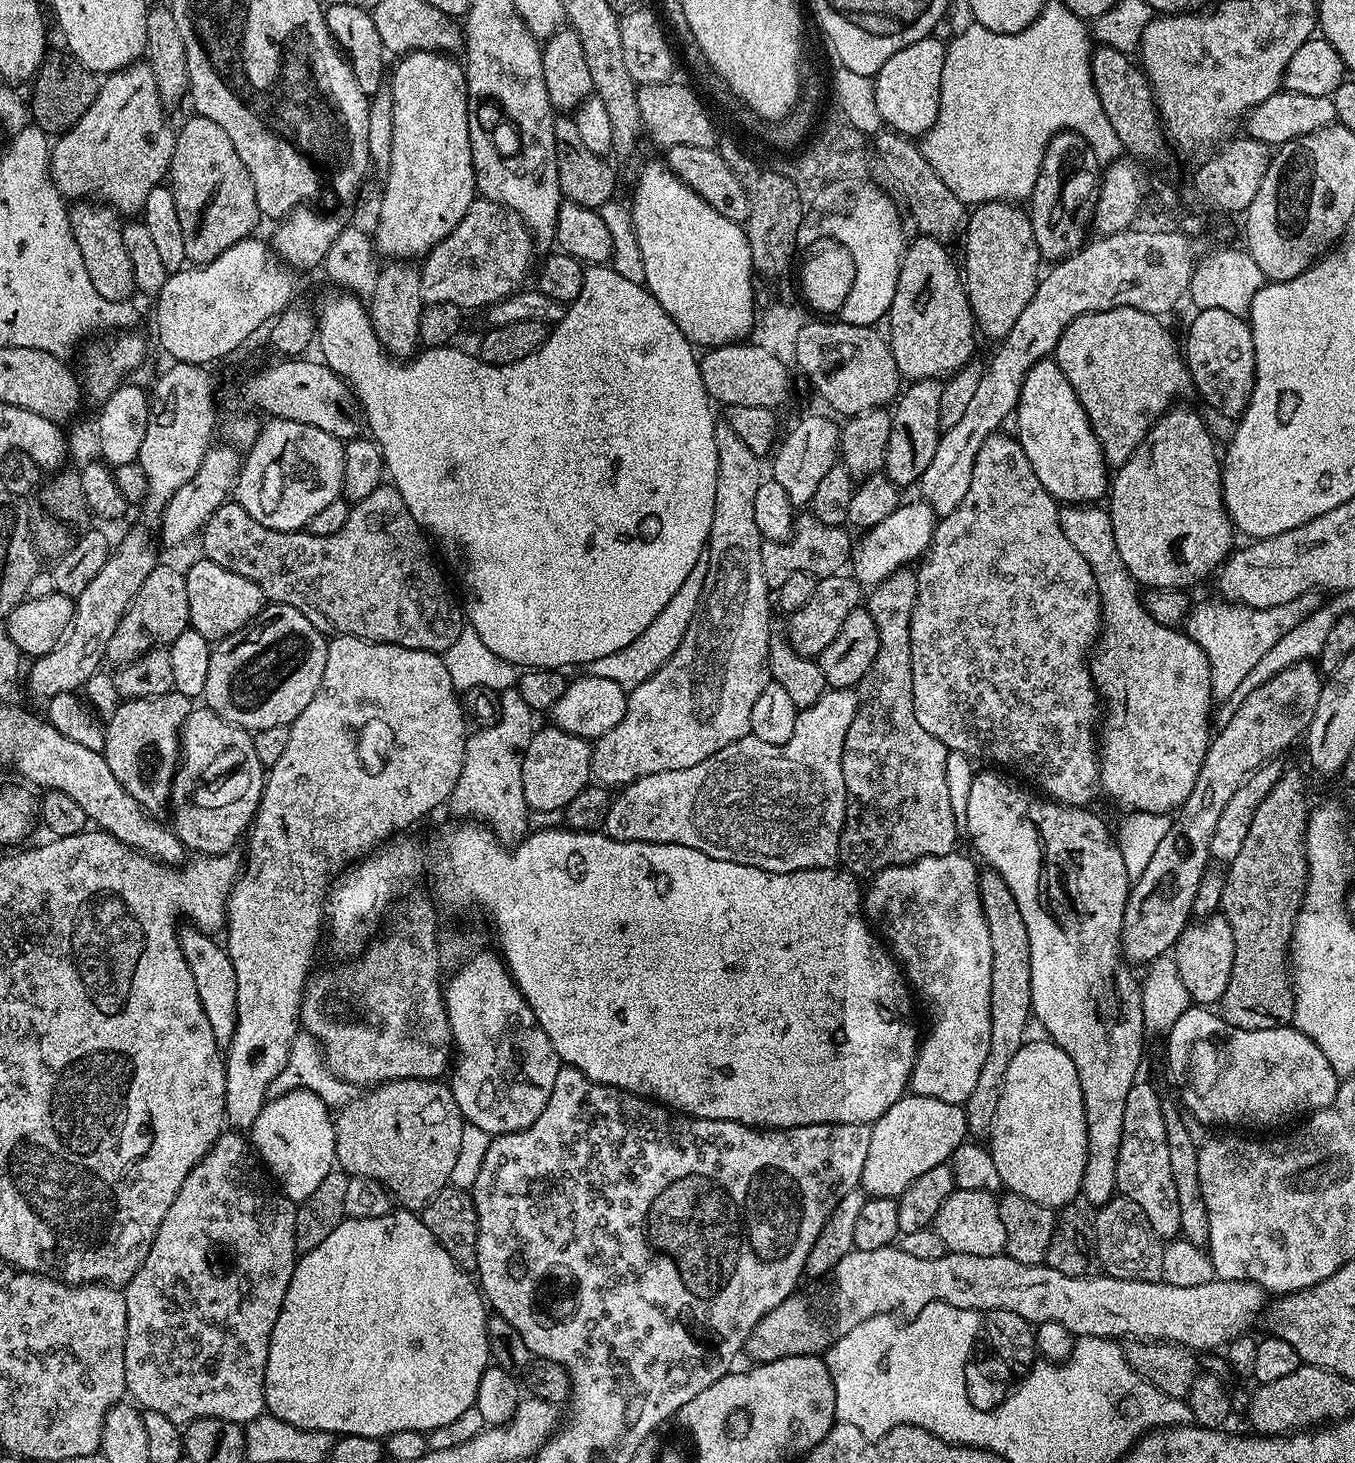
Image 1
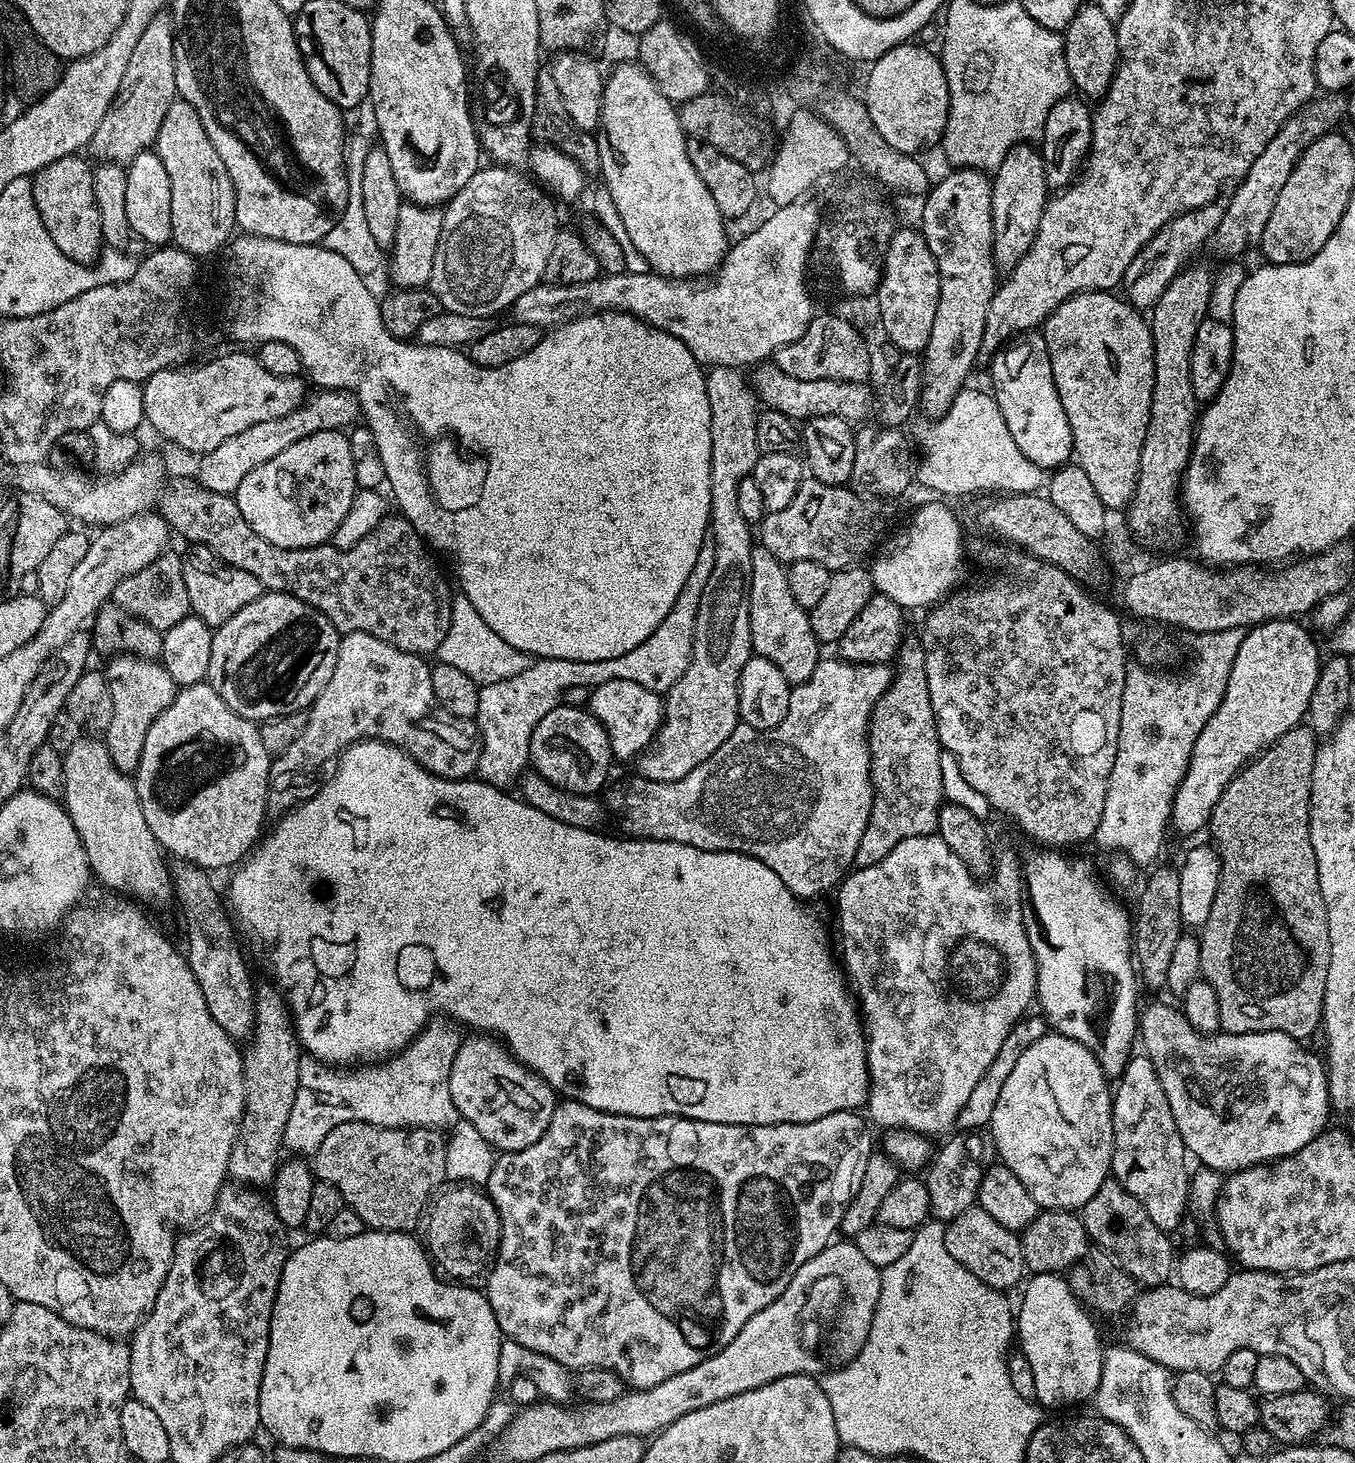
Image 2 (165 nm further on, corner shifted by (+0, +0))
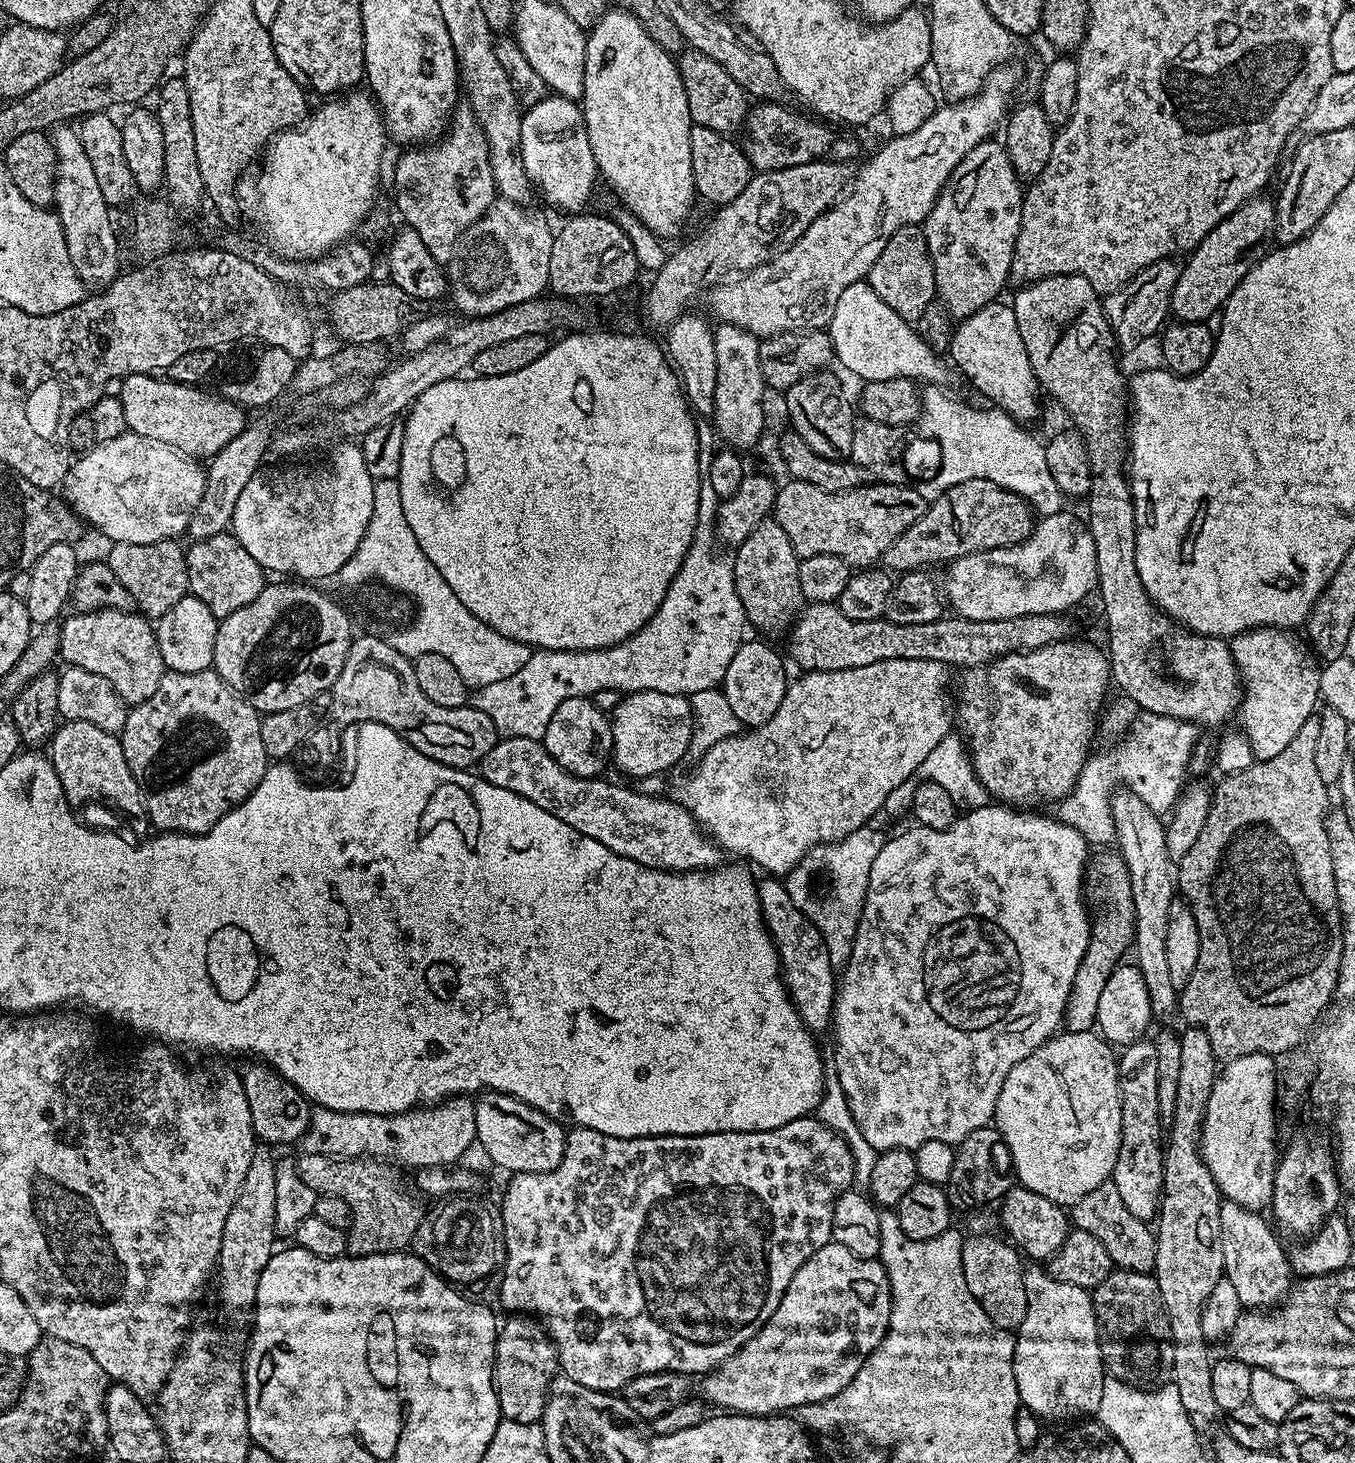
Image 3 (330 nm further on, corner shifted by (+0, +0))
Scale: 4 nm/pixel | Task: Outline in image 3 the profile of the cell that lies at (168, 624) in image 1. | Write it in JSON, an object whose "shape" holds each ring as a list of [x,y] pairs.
{"shape":[[[175,539],[159,540],[149,544],[122,542],[109,547],[106,562],[114,574],[118,574],[118,582],[130,590],[136,608],[149,618],[159,618],[170,610],[181,598],[189,595],[188,590],[188,558],[183,547],[176,545]]]}

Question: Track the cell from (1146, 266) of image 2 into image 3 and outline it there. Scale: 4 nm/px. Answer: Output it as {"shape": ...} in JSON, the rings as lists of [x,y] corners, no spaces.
{"shape":[[[1175,259],[1159,260],[1146,266],[1130,282],[1122,285],[1117,292],[1103,297],[1104,313],[1112,327],[1112,338],[1124,348],[1136,348],[1143,340],[1157,335],[1165,327],[1172,307],[1172,291],[1180,277],[1181,265]]]}

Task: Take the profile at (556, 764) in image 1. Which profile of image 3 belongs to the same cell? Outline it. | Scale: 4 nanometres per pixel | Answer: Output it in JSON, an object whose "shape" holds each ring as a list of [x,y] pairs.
{"shape":[[[587,696],[566,698],[550,718],[542,741],[545,750],[566,770],[575,776],[596,778],[607,764],[612,754],[612,721],[602,710],[592,704]]]}

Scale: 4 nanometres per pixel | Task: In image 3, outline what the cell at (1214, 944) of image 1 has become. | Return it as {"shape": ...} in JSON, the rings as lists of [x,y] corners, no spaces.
{"shape":[[[1195,1026],[1185,1027],[1185,1032],[1179,1033],[1180,1045],[1182,1046],[1182,1066],[1178,1069],[1178,1102],[1174,1110],[1174,1118],[1170,1121],[1166,1128],[1166,1143],[1164,1145],[1164,1195],[1160,1197],[1160,1210],[1158,1219],[1154,1224],[1156,1233],[1156,1267],[1154,1275],[1158,1282],[1158,1290],[1162,1290],[1162,1302],[1166,1306],[1166,1314],[1170,1318],[1170,1334],[1172,1335],[1172,1345],[1174,1346],[1174,1362],[1172,1363],[1171,1379],[1176,1385],[1178,1394],[1182,1397],[1182,1406],[1186,1406],[1186,1414],[1190,1418],[1190,1422],[1195,1426],[1197,1433],[1205,1434],[1213,1431],[1212,1423],[1218,1417],[1218,1409],[1214,1402],[1214,1389],[1210,1374],[1214,1363],[1213,1357],[1208,1357],[1209,1341],[1204,1339],[1202,1334],[1202,1306],[1206,1306],[1206,1298],[1210,1298],[1210,1290],[1214,1290],[1214,1286],[1218,1286],[1218,1282],[1224,1276],[1224,1259],[1222,1258],[1222,1222],[1220,1221],[1220,1205],[1222,1197],[1218,1186],[1214,1182],[1214,1174],[1210,1174],[1210,1170],[1206,1170],[1206,1162],[1200,1153],[1200,1135],[1202,1134],[1202,1122],[1206,1114],[1206,1102],[1210,1102],[1210,1090],[1216,1085],[1216,1077],[1218,1075],[1218,1061],[1214,1054],[1214,1046],[1210,1046],[1210,1038],[1201,1028]]]}

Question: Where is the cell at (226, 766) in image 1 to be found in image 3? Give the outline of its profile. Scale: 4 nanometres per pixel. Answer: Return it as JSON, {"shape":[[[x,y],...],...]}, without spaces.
{"shape":[[[215,670],[195,672],[194,674],[182,674],[181,672],[165,671],[162,682],[158,682],[158,690],[146,698],[146,702],[135,705],[129,711],[126,718],[126,726],[118,733],[122,754],[126,754],[126,766],[130,766],[130,774],[140,787],[140,793],[144,799],[144,811],[149,825],[160,832],[185,832],[191,836],[203,836],[205,832],[220,821],[232,808],[237,808],[249,794],[262,782],[269,766],[266,746],[262,746],[262,730],[260,729],[261,713],[256,711],[240,697],[230,685],[216,673]]]}

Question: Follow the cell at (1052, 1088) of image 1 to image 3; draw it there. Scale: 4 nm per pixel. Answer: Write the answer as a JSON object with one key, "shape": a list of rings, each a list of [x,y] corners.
{"shape":[[[1064,1030],[1053,1036],[1041,1048],[1034,1050],[1034,1054],[1022,1058],[1022,1062],[1018,1062],[1018,1066],[1014,1066],[1010,1074],[1006,1074],[1006,1082],[1002,1082],[1002,1094],[998,1094],[994,1127],[1002,1134],[1010,1150],[1012,1170],[1019,1187],[1034,1190],[1034,1194],[1042,1194],[1042,1198],[1050,1198],[1050,1202],[1061,1206],[1071,1206],[1078,1202],[1078,1198],[1086,1198],[1090,1190],[1095,1190],[1097,1186],[1102,1186],[1109,1180],[1114,1170],[1114,1162],[1118,1162],[1118,1150],[1122,1138],[1122,1098],[1120,1097],[1120,1066],[1113,1045],[1095,1031],[1070,1032]]]}

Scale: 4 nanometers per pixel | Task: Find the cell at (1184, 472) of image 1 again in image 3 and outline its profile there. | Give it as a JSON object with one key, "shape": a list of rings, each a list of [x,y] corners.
{"shape":[[[1271,199],[1247,200],[1234,214],[1230,214],[1210,234],[1201,238],[1200,245],[1192,249],[1183,261],[1180,277],[1172,291],[1171,315],[1180,322],[1208,322],[1223,309],[1230,294],[1246,278],[1254,265],[1267,256],[1276,231],[1276,206]]]}

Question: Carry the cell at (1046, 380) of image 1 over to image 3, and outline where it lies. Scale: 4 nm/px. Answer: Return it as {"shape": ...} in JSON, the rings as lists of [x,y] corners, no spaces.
{"shape":[[[993,302],[974,310],[974,314],[959,321],[951,333],[950,360],[960,367],[960,372],[985,396],[985,401],[1007,412],[1013,420],[1032,420],[1040,412],[1040,400],[1036,397],[1038,385],[1030,366],[1030,354],[1026,354],[1026,342],[1018,334],[1018,318],[1014,318],[1011,303]]]}

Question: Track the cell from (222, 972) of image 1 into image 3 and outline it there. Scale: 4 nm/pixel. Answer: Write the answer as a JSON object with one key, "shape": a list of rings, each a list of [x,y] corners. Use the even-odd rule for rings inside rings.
{"shape":[[[64,720],[52,735],[50,741],[50,759],[62,782],[62,790],[68,803],[73,806],[101,803],[117,813],[132,819],[132,828],[136,832],[147,833],[150,825],[144,811],[144,799],[140,793],[130,766],[126,766],[126,754],[122,754],[119,735],[115,732],[98,730],[90,722]],[[125,812],[125,813],[124,813]]]}

